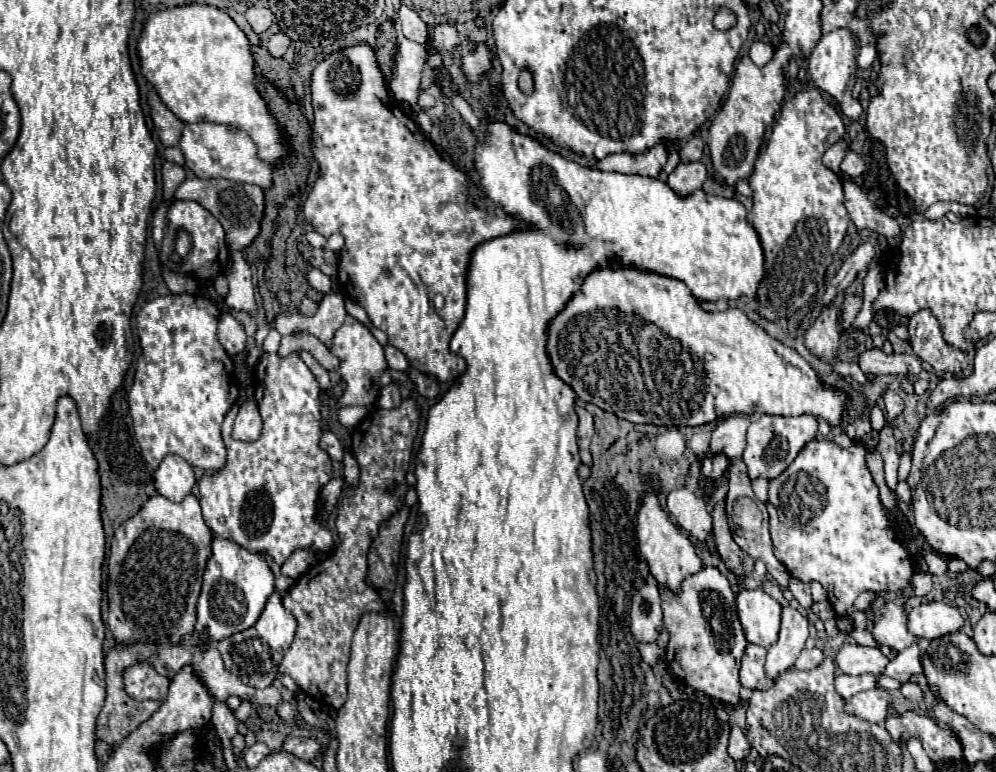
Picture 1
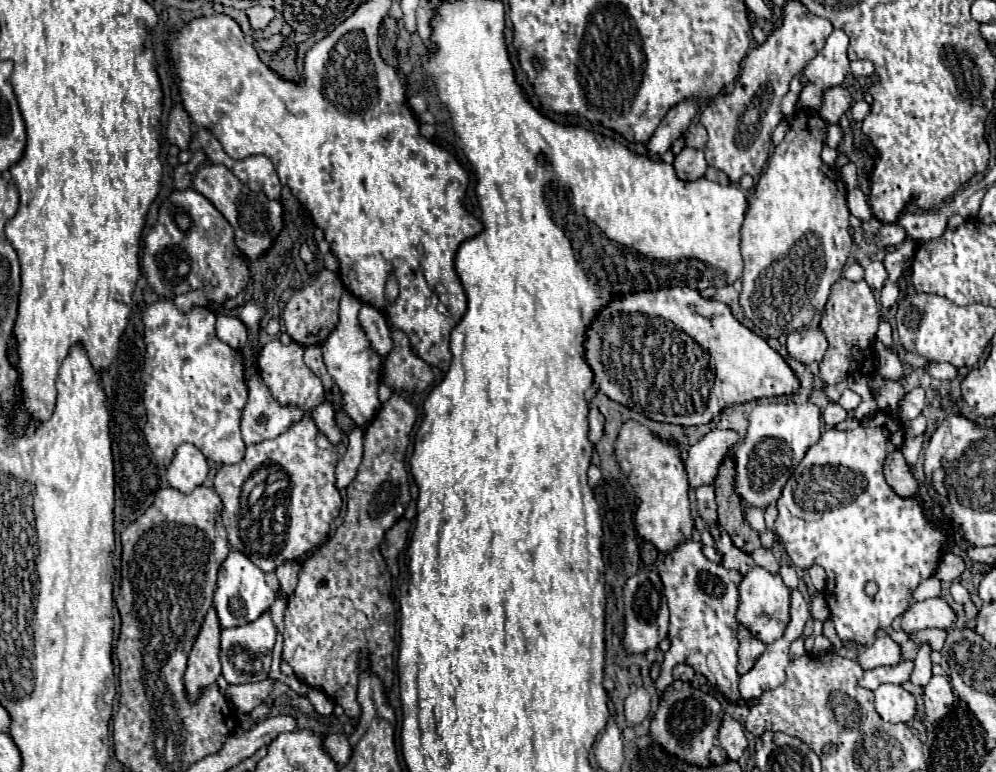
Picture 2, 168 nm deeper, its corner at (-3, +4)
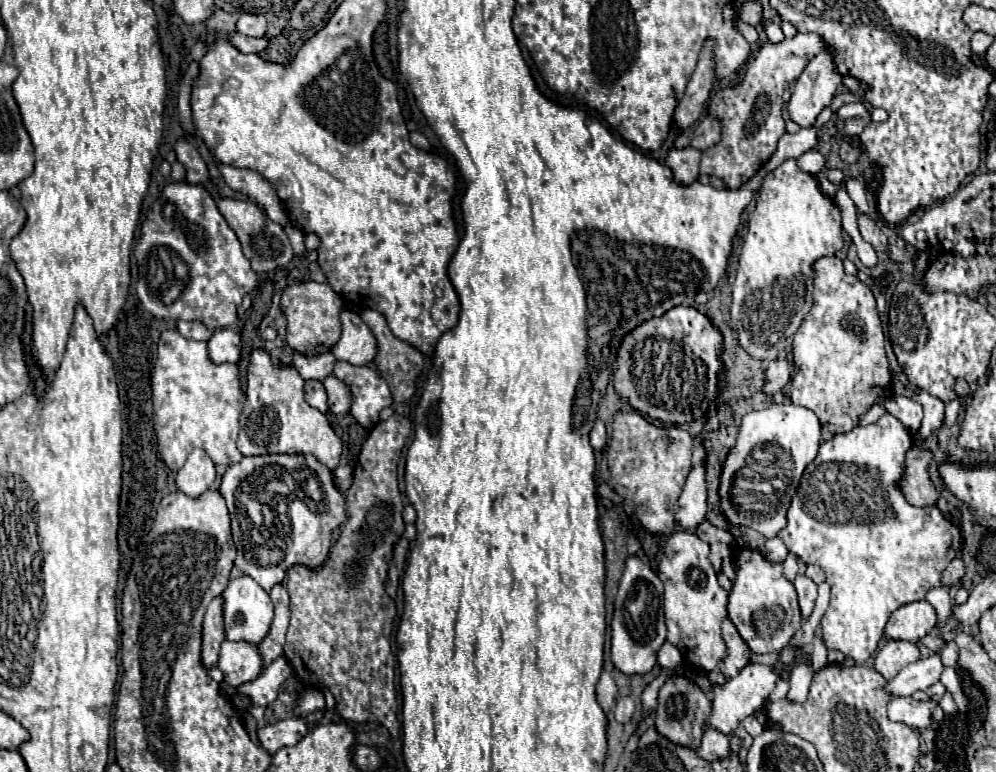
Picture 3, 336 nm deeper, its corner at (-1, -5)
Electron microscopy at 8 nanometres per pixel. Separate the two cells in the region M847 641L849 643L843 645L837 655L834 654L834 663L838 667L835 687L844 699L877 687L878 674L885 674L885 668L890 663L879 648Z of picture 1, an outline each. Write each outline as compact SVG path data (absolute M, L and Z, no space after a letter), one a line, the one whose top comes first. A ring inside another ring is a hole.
M847 640L849 643L841 647L839 653L834 654L834 663L838 671L843 674L858 676L863 674L885 674L885 668L890 659L877 647L864 647L856 642Z
M837 671L835 687L839 695L849 699L855 694L877 687L878 674L863 674L852 676Z

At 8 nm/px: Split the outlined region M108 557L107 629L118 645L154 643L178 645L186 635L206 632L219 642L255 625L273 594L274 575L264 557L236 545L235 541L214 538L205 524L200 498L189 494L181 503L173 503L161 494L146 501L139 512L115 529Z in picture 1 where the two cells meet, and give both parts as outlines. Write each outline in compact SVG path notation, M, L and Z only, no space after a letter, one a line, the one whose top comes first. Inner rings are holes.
M161 494L146 501L139 512L115 529L108 557L107 595L109 613L107 629L118 645L154 643L178 645L186 635L195 633L197 602L204 572L212 555L214 534L205 524L200 498L189 494L181 503L173 503Z
M214 538L197 602L195 634L206 632L211 641L219 642L255 625L269 597L275 592L274 575L269 568L263 556L243 549L235 541Z

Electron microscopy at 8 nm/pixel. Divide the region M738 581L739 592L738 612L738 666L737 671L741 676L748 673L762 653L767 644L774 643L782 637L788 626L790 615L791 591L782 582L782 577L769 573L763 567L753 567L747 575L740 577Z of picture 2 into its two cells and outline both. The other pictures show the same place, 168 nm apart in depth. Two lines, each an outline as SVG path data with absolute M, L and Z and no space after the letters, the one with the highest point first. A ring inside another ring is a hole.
M753 567L747 575L740 577L738 581L739 592L738 612L736 619L739 625L743 625L764 644L774 643L782 637L788 626L790 615L791 591L782 582L782 577L769 573L763 567Z
M743 625L738 626L738 666L737 671L741 676L748 673L762 653L764 653L767 644L763 641L759 641L744 627Z

